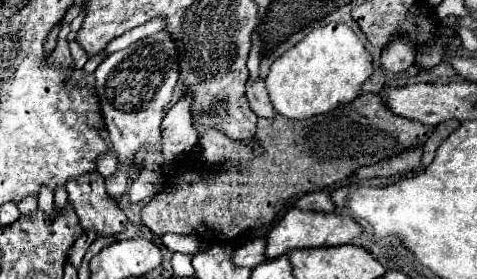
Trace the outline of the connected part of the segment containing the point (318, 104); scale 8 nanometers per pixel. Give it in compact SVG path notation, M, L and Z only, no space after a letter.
M328 23L306 35L270 67L266 89L276 113L288 119L310 119L350 103L372 73L372 55L366 51L358 35L344 23Z

